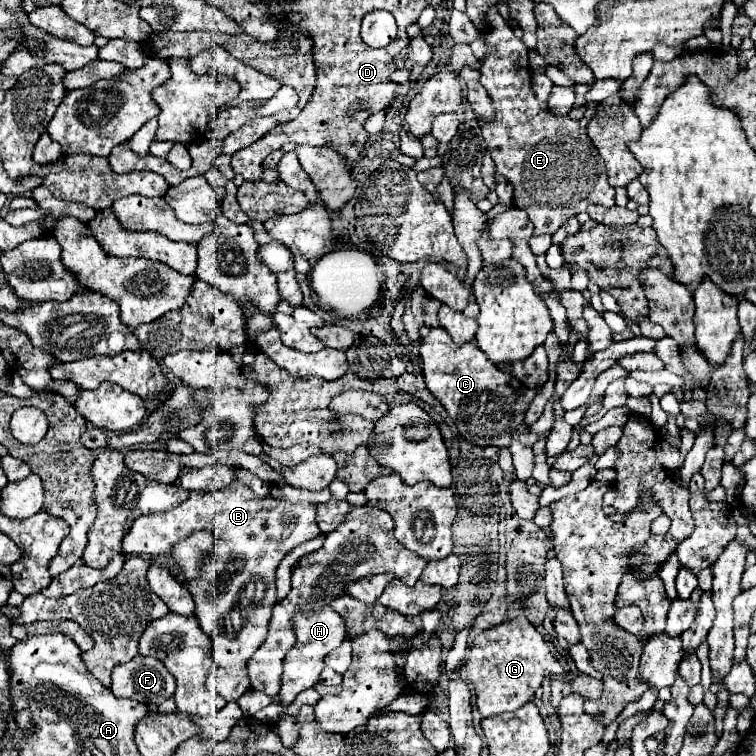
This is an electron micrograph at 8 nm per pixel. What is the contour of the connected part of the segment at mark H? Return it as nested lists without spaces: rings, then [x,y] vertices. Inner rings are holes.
[[[318,607],[316,611],[296,611],[292,617],[296,645],[288,651],[284,659],[284,673],[282,673],[282,689],[276,699],[286,709],[300,691],[314,687],[320,681],[320,671],[324,669],[324,657],[336,649],[346,639],[346,625],[344,619],[332,611],[332,607]]]

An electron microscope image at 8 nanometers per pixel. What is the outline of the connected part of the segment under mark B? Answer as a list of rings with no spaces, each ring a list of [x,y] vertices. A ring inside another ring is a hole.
[[[232,481],[228,487],[218,489],[218,491],[190,491],[190,497],[170,511],[138,517],[132,523],[130,533],[122,541],[124,553],[128,553],[128,555],[136,553],[136,555],[144,555],[148,559],[152,559],[156,555],[164,555],[166,559],[170,559],[172,547],[180,539],[186,539],[190,533],[210,531],[214,535],[214,545],[208,551],[208,555],[202,559],[200,573],[196,579],[184,581],[180,571],[176,571],[176,567],[170,567],[170,573],[192,595],[192,599],[196,603],[194,617],[198,619],[200,627],[212,639],[212,655],[216,659],[216,671],[210,675],[208,685],[216,693],[220,693],[226,701],[238,701],[240,695],[244,695],[244,691],[250,689],[246,663],[252,659],[254,651],[264,643],[266,633],[268,633],[268,621],[272,615],[272,607],[276,605],[276,569],[278,569],[280,561],[284,559],[284,555],[288,555],[288,551],[292,551],[296,545],[308,541],[308,539],[314,539],[320,535],[320,529],[318,529],[314,517],[316,517],[316,507],[308,501],[288,503],[288,501],[274,499],[270,495],[268,495],[268,499],[256,499],[256,495],[252,495],[252,489],[248,485],[244,485],[240,481]]]

